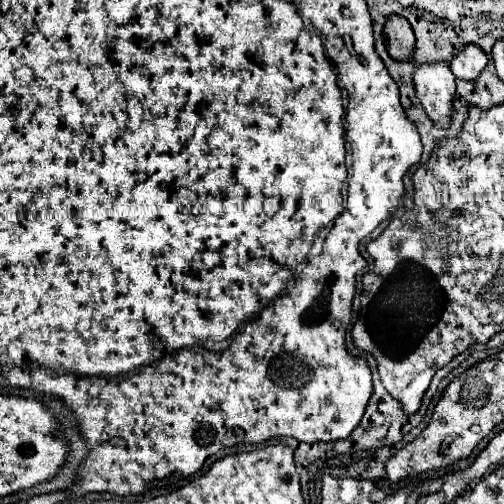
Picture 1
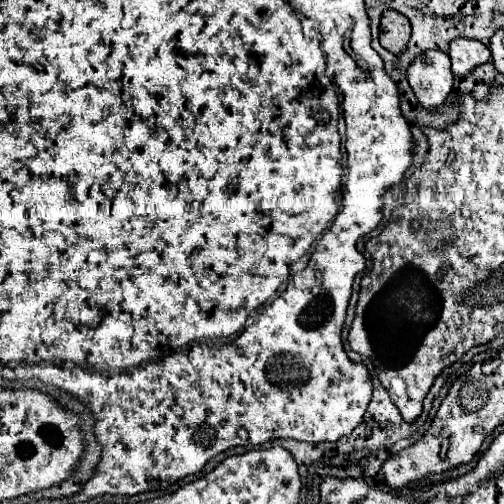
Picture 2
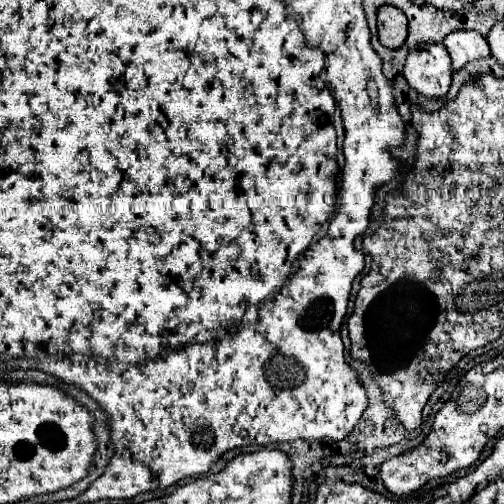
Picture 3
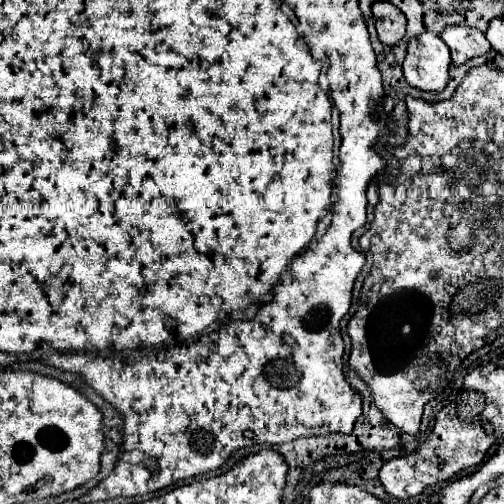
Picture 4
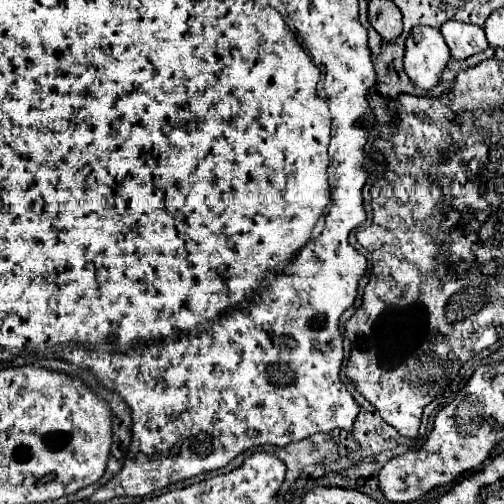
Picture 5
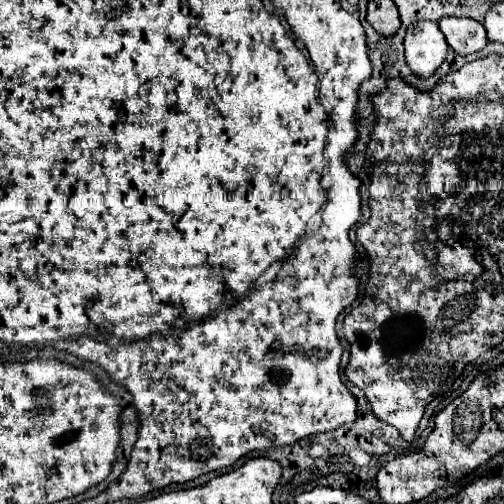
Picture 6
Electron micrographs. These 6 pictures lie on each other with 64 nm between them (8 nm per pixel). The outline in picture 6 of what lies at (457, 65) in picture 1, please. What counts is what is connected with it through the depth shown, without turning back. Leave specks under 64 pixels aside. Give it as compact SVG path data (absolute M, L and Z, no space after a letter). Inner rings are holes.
M446 16L444 20L438 22L438 26L440 26L446 42L450 44L450 48L460 56L480 52L488 42L482 22L472 20L472 18Z

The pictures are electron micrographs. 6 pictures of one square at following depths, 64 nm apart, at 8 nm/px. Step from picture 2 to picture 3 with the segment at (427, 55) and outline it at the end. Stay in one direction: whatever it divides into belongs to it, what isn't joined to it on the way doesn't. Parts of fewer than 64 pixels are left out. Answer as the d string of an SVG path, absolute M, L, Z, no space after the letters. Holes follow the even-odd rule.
M418 44L404 64L404 78L426 98L442 98L452 80L450 56L444 44Z

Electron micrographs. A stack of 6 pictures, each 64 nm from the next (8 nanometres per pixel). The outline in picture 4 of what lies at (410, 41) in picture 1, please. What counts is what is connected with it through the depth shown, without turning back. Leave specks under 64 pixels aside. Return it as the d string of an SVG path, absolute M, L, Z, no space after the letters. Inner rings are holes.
M390 2L372 4L372 16L376 22L378 38L386 46L394 46L406 32L406 16Z

